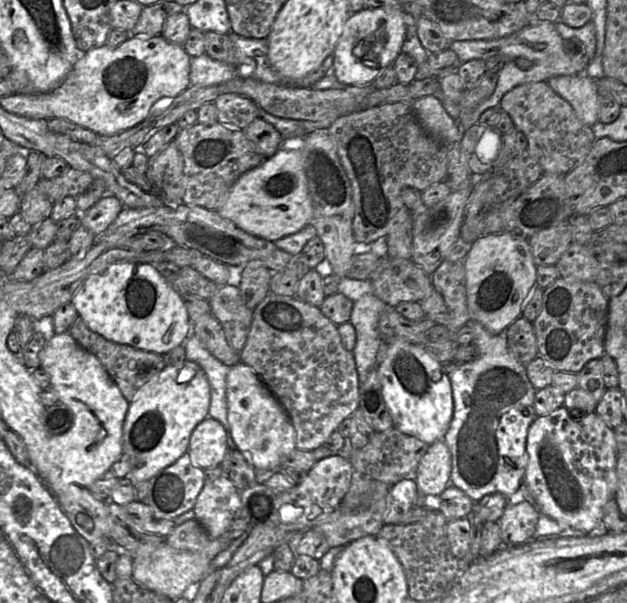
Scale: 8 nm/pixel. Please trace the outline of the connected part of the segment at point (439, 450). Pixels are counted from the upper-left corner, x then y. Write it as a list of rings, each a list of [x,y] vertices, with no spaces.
[[[444,439],[432,443],[421,457],[414,476],[417,492],[440,496],[450,484],[451,468],[451,453]]]

